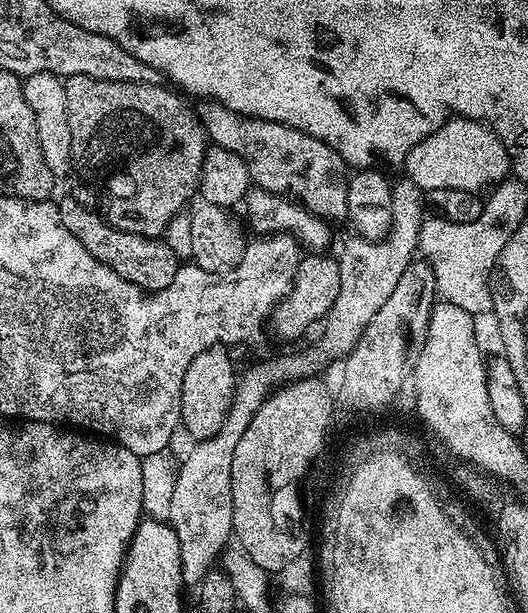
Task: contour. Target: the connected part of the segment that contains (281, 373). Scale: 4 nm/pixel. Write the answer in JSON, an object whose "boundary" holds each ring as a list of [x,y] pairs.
{"boundary":[[[400,178],[392,184],[392,225],[387,236],[381,240],[353,239],[353,244],[345,246],[338,252],[340,262],[340,289],[338,298],[334,298],[334,306],[328,311],[323,321],[325,336],[317,342],[313,348],[302,352],[294,352],[290,356],[280,356],[274,360],[268,360],[262,364],[256,364],[248,369],[237,379],[236,393],[232,399],[230,410],[226,414],[226,422],[222,422],[222,430],[214,434],[214,438],[195,441],[185,460],[179,461],[176,469],[176,481],[174,482],[174,498],[170,502],[170,518],[167,523],[172,525],[174,534],[178,534],[178,546],[180,547],[180,565],[182,566],[182,578],[185,585],[198,586],[203,582],[204,575],[214,568],[213,562],[225,551],[224,543],[232,536],[232,515],[234,514],[234,498],[230,494],[230,465],[234,463],[234,449],[238,446],[242,434],[246,434],[246,426],[250,426],[250,418],[266,402],[266,398],[272,395],[277,388],[291,384],[293,380],[305,380],[307,376],[316,376],[327,366],[331,360],[339,361],[351,352],[357,342],[362,338],[366,326],[382,310],[386,298],[394,294],[394,286],[398,286],[398,278],[406,274],[406,266],[410,266],[420,247],[420,231],[426,219],[424,213],[424,199],[426,193],[407,178]]]}

